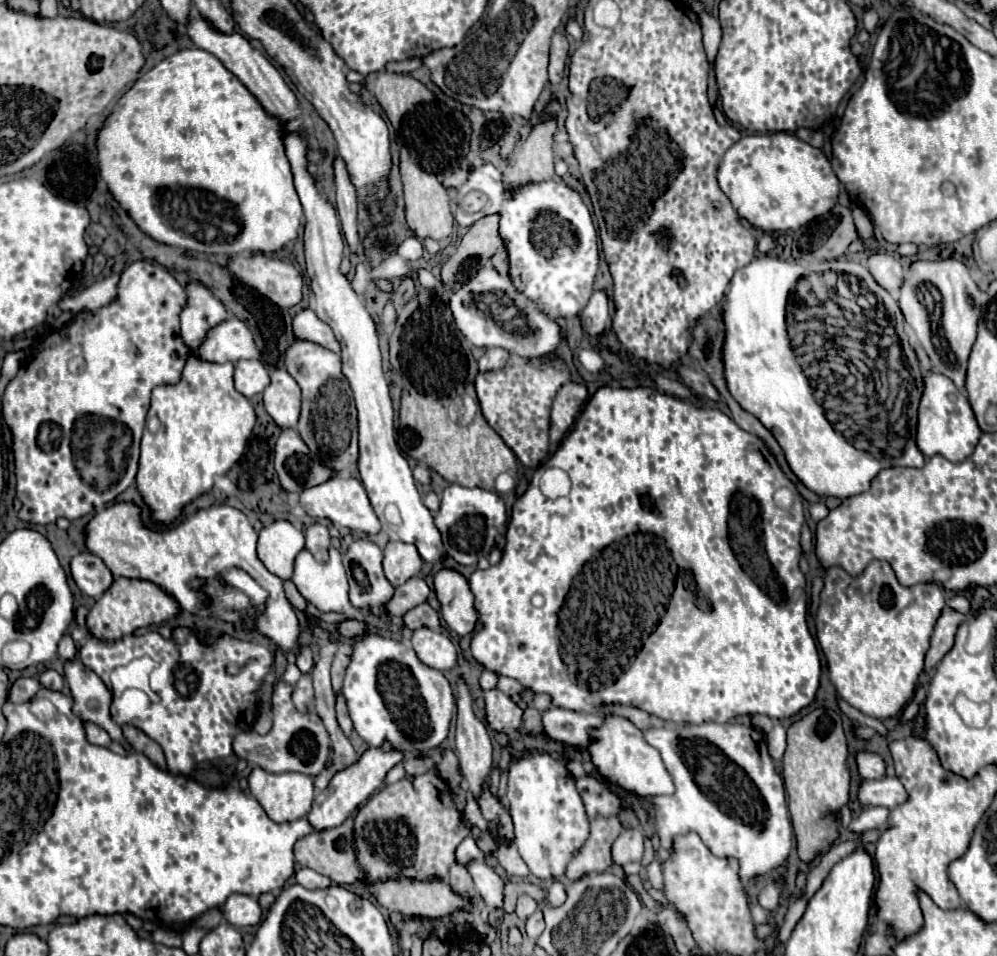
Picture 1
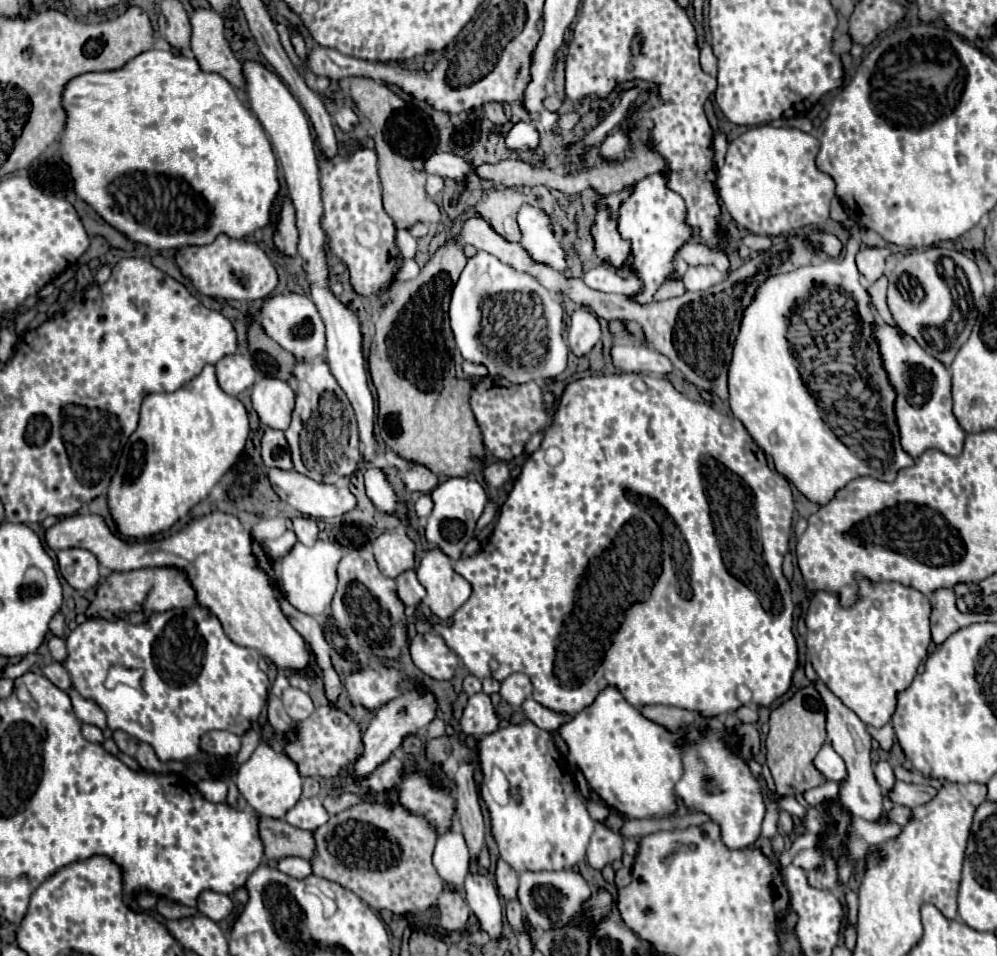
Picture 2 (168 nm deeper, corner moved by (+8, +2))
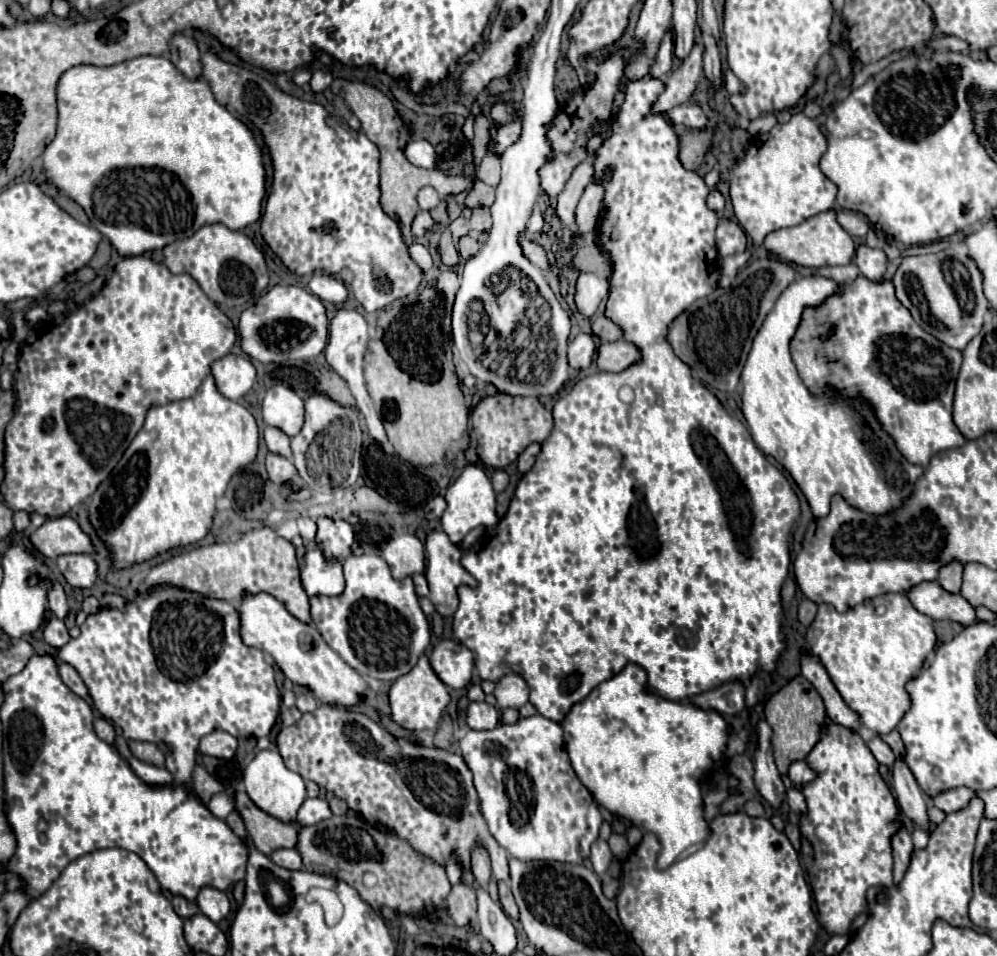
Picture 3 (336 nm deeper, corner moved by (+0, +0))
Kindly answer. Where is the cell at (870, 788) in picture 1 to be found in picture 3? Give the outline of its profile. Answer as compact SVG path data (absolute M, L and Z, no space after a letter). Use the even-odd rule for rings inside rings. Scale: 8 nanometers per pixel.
M957 787L957 789L949 789L937 797L933 797L933 805L939 807L945 813L953 813L953 811L961 811L969 805L969 799L977 797L977 793L969 787Z

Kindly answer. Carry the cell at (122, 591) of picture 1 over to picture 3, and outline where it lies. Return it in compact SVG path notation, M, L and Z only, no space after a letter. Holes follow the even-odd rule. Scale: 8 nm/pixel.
M253 529L243 533L237 541L231 543L213 543L203 545L191 551L185 551L161 565L153 567L147 579L141 583L137 593L147 593L153 585L177 585L189 591L197 591L205 597L225 599L231 603L239 603L245 595L255 593L269 593L277 601L281 601L291 615L297 619L311 623L309 615L309 597L301 587L301 567L295 557L293 545L279 537L273 529Z

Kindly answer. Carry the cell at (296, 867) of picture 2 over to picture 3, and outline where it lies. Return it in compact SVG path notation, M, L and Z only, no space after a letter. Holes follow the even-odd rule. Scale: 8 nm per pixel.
M277 849L269 857L279 867L285 867L285 869L301 869L301 855L295 849Z

